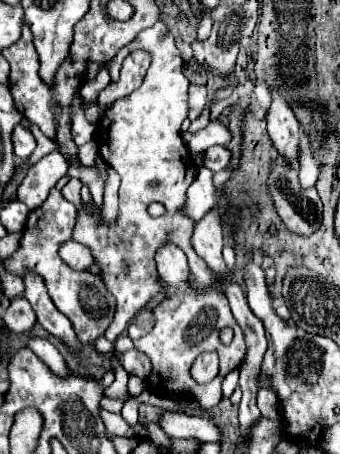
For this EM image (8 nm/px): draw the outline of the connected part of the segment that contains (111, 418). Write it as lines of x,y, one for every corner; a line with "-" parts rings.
99,410
99,416
103,420
106,431
110,435
116,435
121,437
133,438
133,436
145,436
147,430
137,424
137,426
130,426
120,413
111,413
107,410

